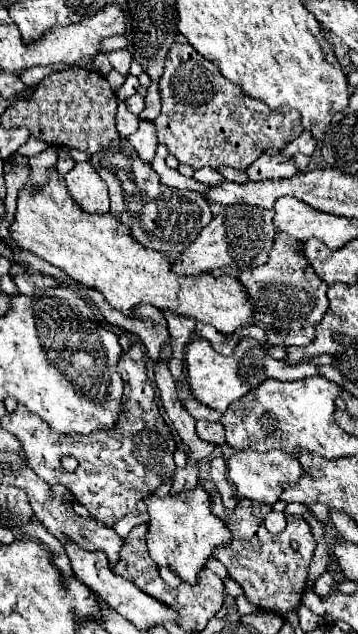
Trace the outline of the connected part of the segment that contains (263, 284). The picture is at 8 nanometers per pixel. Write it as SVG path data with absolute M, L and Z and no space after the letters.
M277 233L273 249L269 253L269 261L255 269L231 269L223 267L217 271L211 271L211 275L233 275L237 277L247 293L251 295L251 301L257 309L257 319L263 323L275 323L281 333L269 335L271 345L307 345L315 339L315 325L323 319L329 301L327 301L327 283L315 275L311 263L303 259L303 241L291 239L287 233Z

